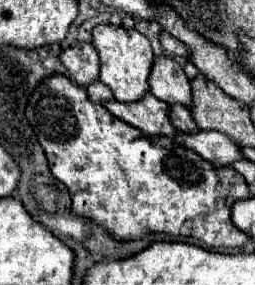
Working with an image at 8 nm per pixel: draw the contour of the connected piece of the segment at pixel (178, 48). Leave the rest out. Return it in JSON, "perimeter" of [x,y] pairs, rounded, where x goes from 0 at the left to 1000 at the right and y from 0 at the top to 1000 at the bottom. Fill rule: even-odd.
{"perimeter":[[[639,116],[631,123],[631,158],[639,158],[639,186],[647,193],[694,193],[694,200],[725,200],[733,214],[749,214],[749,179],[725,151],[710,151],[710,137],[678,130],[671,116]]]}

